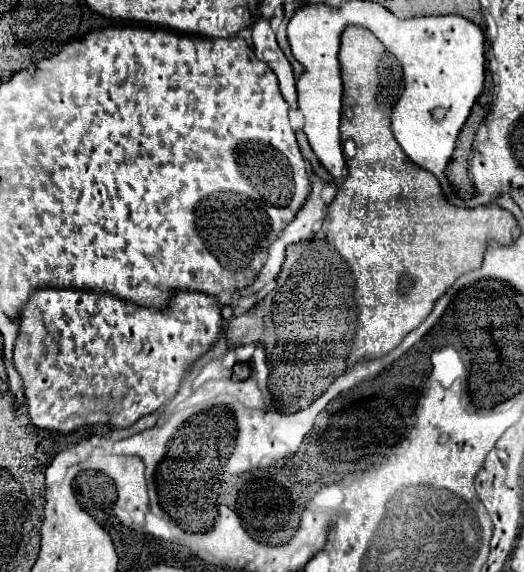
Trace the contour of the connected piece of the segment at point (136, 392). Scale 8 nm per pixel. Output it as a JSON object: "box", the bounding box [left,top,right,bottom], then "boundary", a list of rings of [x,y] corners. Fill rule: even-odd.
{"box":[13,289,221,433],"boundary":[[[37,289],[23,309],[13,351],[15,369],[25,383],[31,423],[57,433],[71,433],[83,425],[99,423],[115,427],[133,425],[139,417],[157,411],[177,393],[189,367],[217,341],[221,325],[217,299],[195,291],[173,293],[171,307],[163,313],[125,303],[109,293]]]}

